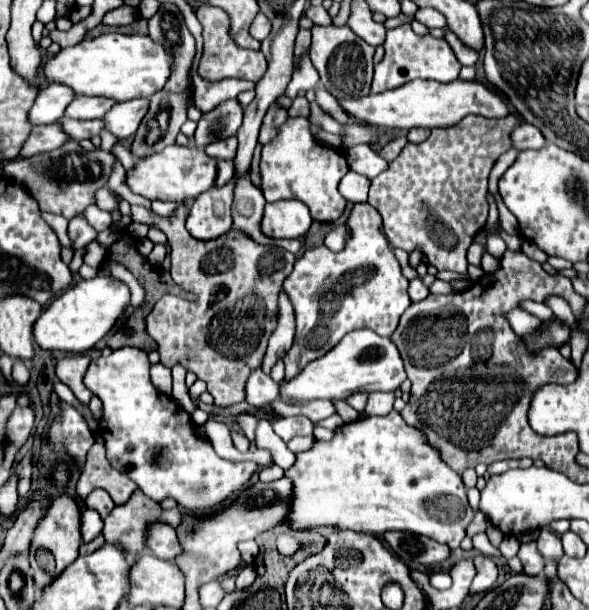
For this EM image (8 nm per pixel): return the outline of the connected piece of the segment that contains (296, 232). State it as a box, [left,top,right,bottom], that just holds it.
[261,200,311,238]

